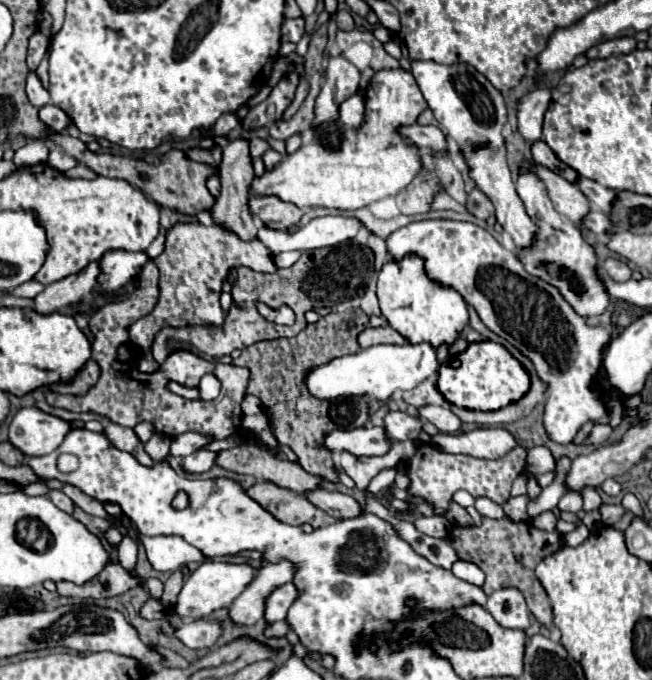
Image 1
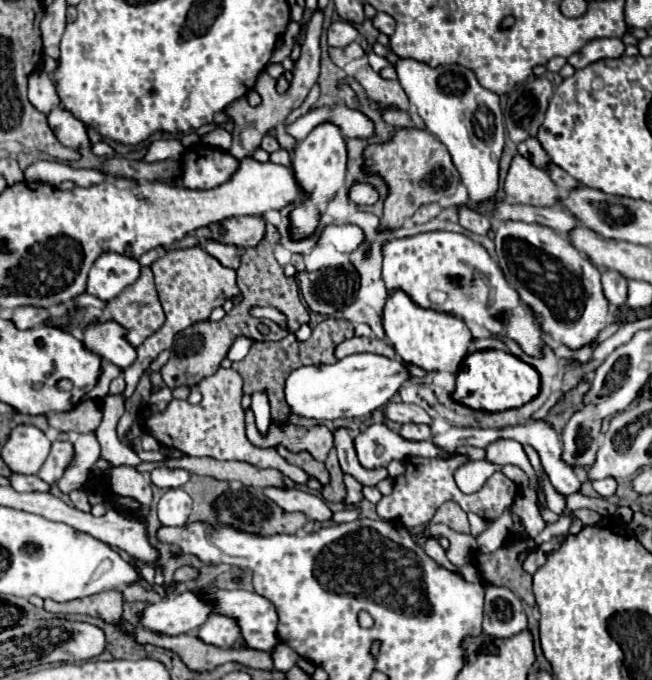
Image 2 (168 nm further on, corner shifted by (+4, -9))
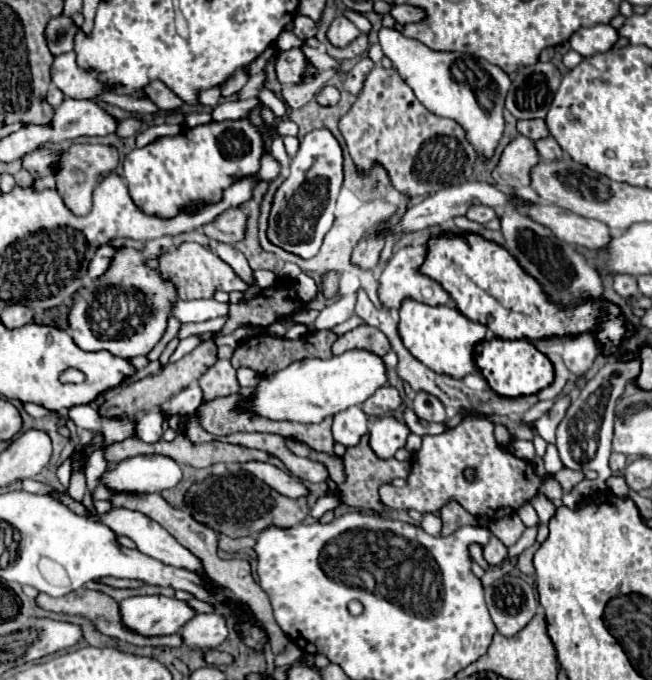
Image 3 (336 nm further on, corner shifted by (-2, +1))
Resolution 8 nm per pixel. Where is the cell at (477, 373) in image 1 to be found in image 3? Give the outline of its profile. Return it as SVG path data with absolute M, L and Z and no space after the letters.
M494 337L490 341L482 341L474 349L474 359L480 375L488 381L490 389L502 397L522 397L522 395L534 395L548 387L554 379L554 369L550 359L540 353L530 341L526 339L500 339Z

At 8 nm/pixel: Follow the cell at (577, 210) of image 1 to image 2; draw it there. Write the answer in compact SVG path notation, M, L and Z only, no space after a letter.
M516 155L512 159L504 181L504 193L518 203L534 207L558 205L556 199L560 199L560 189L554 185L550 175L544 169L532 165L522 155Z

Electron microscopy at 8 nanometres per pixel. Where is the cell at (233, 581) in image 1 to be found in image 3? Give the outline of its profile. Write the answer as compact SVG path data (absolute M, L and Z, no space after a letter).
M150 595L120 601L120 615L122 623L140 635L170 635L178 633L196 611L176 597Z

